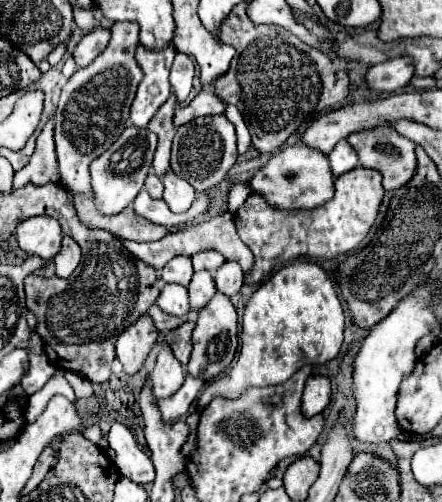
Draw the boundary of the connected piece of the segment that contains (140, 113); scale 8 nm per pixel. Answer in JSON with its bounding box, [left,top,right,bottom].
[131,45,175,127]

